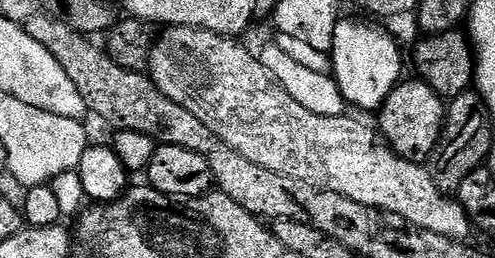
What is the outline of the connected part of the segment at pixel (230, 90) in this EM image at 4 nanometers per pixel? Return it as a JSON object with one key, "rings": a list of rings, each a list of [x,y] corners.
{"rings":[[[167,26],[163,35],[153,40],[150,49],[150,80],[176,105],[188,109],[192,117],[197,117],[224,145],[236,149],[240,157],[248,157],[252,165],[272,169],[284,177],[304,181],[323,191],[340,193],[360,201],[360,205],[375,207],[377,211],[396,213],[428,233],[440,233],[440,237],[469,240],[472,224],[468,213],[458,204],[457,198],[441,192],[429,170],[421,162],[400,157],[373,126],[349,119],[349,114],[340,116],[317,116],[294,101],[261,64],[259,56],[248,48],[241,47],[237,38],[226,38],[200,28]]]}

